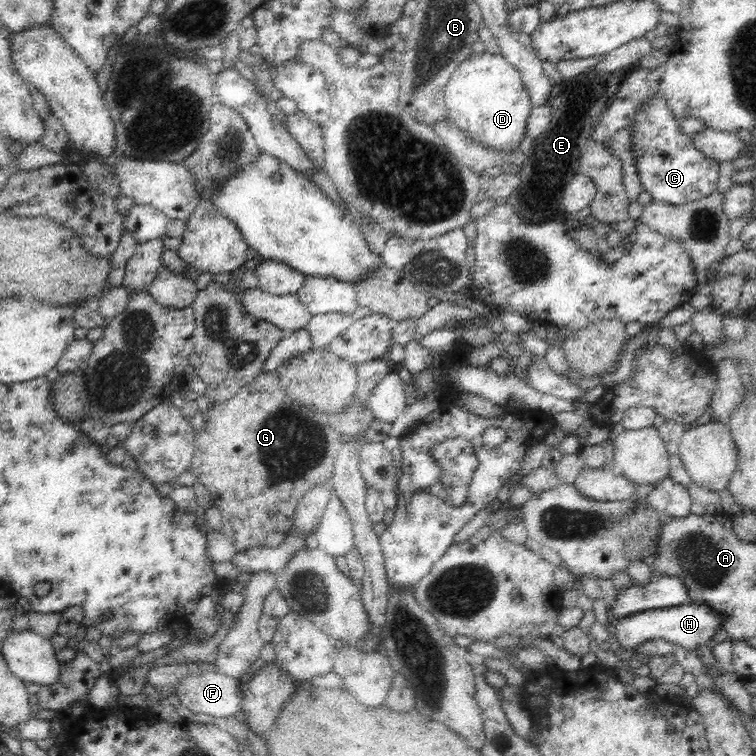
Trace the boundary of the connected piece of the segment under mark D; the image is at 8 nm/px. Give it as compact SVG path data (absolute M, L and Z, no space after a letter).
M472 54L452 74L445 88L447 118L472 140L498 151L515 151L524 138L532 111L530 95L518 70L502 55Z

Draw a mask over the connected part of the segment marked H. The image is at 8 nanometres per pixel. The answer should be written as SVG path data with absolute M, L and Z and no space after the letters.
M686 602L675 607L647 610L618 620L615 635L620 647L636 649L650 640L665 640L688 651L696 651L709 644L712 636L720 630L723 616L705 604Z

